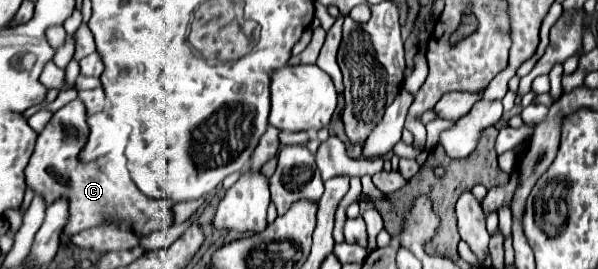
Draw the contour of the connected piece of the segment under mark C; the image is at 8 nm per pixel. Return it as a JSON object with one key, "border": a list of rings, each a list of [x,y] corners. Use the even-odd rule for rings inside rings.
{"border":[[[75,99],[67,103],[63,109],[59,109],[51,117],[47,127],[39,133],[35,153],[25,169],[27,185],[31,185],[35,193],[41,193],[47,199],[47,203],[53,203],[59,195],[69,197],[71,217],[65,227],[65,233],[75,235],[79,231],[91,229],[109,215],[123,219],[131,229],[135,229],[141,235],[167,229],[173,223],[171,201],[145,197],[131,181],[123,157],[109,153],[93,163],[79,163],[79,153],[87,141],[87,135],[89,127],[87,127],[85,105],[81,103],[81,99]]]}

